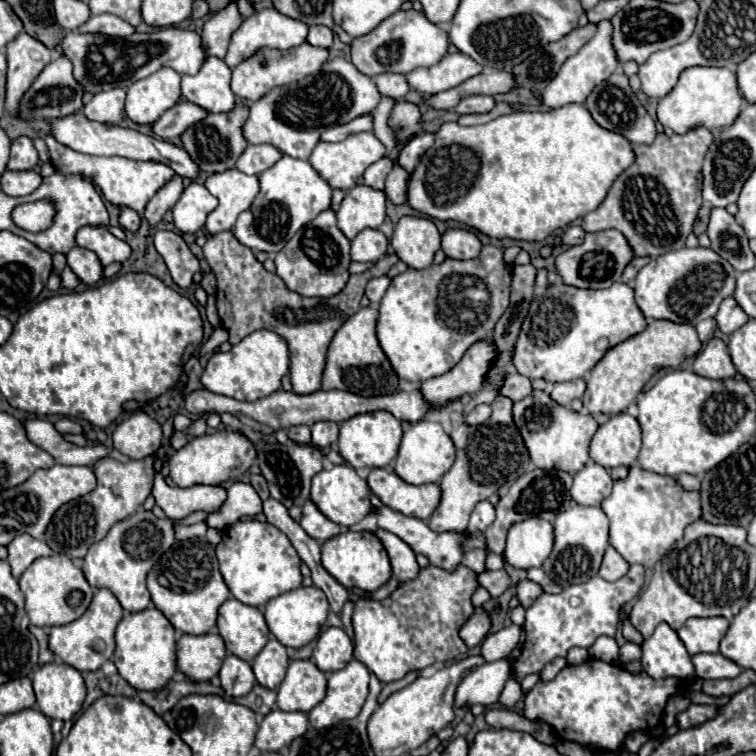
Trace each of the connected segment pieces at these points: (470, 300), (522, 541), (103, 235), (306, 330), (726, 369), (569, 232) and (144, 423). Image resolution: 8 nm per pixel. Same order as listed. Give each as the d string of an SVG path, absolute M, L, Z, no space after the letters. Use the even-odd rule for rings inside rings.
M484 246L480 256L474 260L454 260L446 258L440 266L430 266L424 270L408 268L404 274L392 278L382 302L378 316L378 340L388 356L394 372L410 382L424 382L428 378L440 376L448 372L452 366L460 362L464 352L474 344L488 336L492 336L492 328L496 320L508 308L512 284L512 270L502 258L502 250L496 246Z
M528 518L516 522L508 530L508 542L504 558L514 568L528 570L532 566L542 566L550 556L554 544L554 528L542 518Z
M82 226L76 232L76 244L96 252L104 266L112 262L124 262L132 252L124 240L110 234L108 226Z
M230 230L218 232L208 238L208 242L204 244L204 258L210 264L218 282L216 306L222 328L226 328L230 334L228 342L238 344L244 336L262 328L280 334L290 348L290 378L296 394L312 394L320 390L326 352L332 336L352 314L358 312L366 284L376 276L388 274L392 264L398 262L396 254L386 254L370 270L362 274L352 274L340 294L332 298L308 298L288 290L278 274L266 272L262 262L258 262L252 254L252 250L240 244Z
M712 338L704 350L700 350L694 358L694 372L706 378L724 380L736 376L736 368L730 360L728 348L720 338Z
M569 226L561 236L563 245L574 246L579 245L584 241L585 232L581 226Z
M134 412L116 426L112 442L128 458L146 458L160 448L162 428L146 412Z

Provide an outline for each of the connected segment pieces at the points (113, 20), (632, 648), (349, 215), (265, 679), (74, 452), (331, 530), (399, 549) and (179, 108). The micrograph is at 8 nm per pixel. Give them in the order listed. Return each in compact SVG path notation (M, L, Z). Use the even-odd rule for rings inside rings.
M98 14L98 16L90 16L90 20L82 28L78 28L78 32L104 32L106 36L124 38L134 34L136 28L114 14Z
M626 642L624 646L620 646L620 662L622 664L628 664L632 660L640 660L640 656L642 656L642 650L638 644Z
M358 184L350 188L336 212L338 228L352 240L364 228L378 228L386 218L386 196L382 190Z
M270 638L268 644L260 650L260 654L252 660L252 670L256 680L264 688L276 690L280 682L284 680L284 672L288 668L290 660L286 654L286 646L282 646L276 638Z
M40 418L24 420L24 430L36 446L46 450L56 463L68 464L68 466L92 466L96 460L108 456L106 446L76 446L62 438L62 434L48 422Z
M308 500L304 506L302 506L302 520L300 520L300 526L312 536L316 538L318 542L326 542L330 540L332 536L338 536L340 534L340 526L332 520L328 520L312 500Z
M376 530L376 536L382 540L388 556L390 556L394 576L400 582L414 580L418 576L418 572L420 572L420 566L416 562L416 554L412 552L412 548L404 540L400 540L398 536L392 536L392 532Z
M178 102L170 110L166 110L160 116L160 120L154 122L152 128L160 138L178 138L186 128L200 122L206 114L208 114L208 110L200 108L198 104Z

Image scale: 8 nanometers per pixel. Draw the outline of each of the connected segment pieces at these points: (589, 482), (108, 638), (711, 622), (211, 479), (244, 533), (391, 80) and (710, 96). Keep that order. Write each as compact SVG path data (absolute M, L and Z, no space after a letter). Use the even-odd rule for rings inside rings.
M588 462L576 476L572 484L572 500L582 506L600 506L600 502L612 492L612 478L604 466Z
M98 588L88 610L74 622L54 626L50 632L50 650L66 664L72 664L80 672L98 670L114 654L114 630L124 616L124 610L116 596L108 588Z
M722 616L718 618L688 618L678 630L680 640L686 650L694 656L700 652L718 652L718 644L726 634L730 622Z
M218 428L212 434L196 436L188 440L180 450L170 456L170 478L180 488L190 488L196 484L222 484L226 480L240 478L256 460L254 444L238 430Z
M240 520L222 530L222 540L216 546L216 558L220 562L220 572L234 594L244 604L262 606L268 600L294 590L302 584L300 556L292 548L288 536L270 522Z
M382 72L378 74L376 78L376 86L380 90L380 94L384 96L390 96L394 100L398 98L404 98L406 92L410 90L408 82L406 82L406 76L404 74L396 74L396 72Z
M692 66L686 68L676 86L658 102L658 120L664 128L674 130L676 134L686 134L696 126L722 128L732 124L742 108L742 94L736 84L736 76L728 68L716 66Z

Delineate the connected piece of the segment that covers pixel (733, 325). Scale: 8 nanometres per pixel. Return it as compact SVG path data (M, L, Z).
M730 296L726 298L722 304L720 304L720 310L716 314L716 322L718 322L718 328L724 332L724 334L732 334L736 328L744 326L748 322L748 314L736 304L736 300Z

